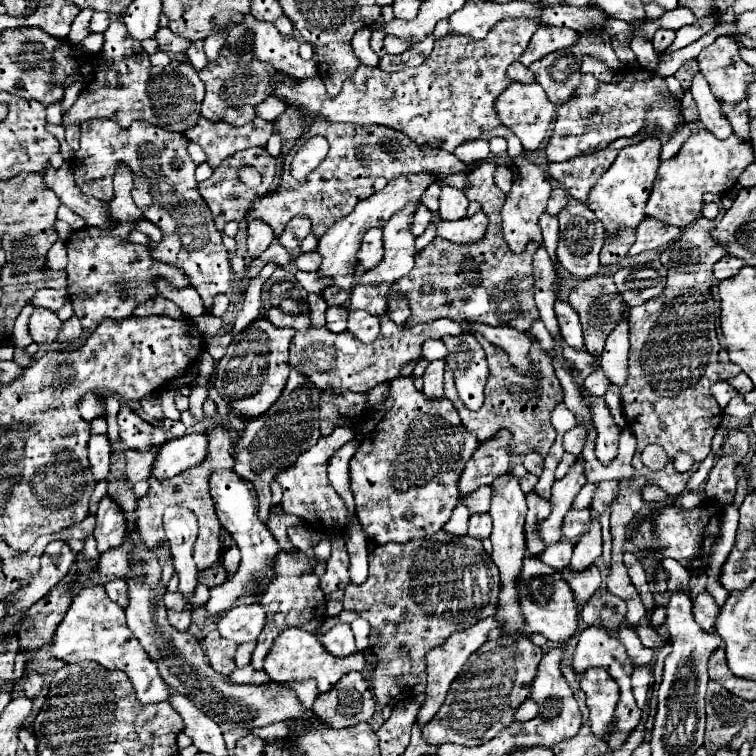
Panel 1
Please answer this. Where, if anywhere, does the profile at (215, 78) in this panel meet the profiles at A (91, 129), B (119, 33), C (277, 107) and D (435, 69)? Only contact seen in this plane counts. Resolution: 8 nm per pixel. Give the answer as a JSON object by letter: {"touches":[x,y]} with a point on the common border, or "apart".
{"A":"apart","B":{"touches":[204,92]},"C":{"touches":[259,102]},"D":{"touches":[271,81]}}

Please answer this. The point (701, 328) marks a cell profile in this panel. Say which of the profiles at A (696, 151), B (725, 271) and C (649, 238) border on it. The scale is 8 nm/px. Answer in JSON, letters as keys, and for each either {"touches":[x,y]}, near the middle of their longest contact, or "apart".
{"A":{"touches":[712,193]},"B":{"touches":[713,265]},"C":{"touches":[676,238]}}

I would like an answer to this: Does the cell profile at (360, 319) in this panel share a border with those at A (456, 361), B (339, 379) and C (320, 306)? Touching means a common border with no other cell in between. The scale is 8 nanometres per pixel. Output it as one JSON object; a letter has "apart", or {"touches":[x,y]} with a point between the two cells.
{"A":"apart","B":{"touches":[364,342]},"C":"apart"}

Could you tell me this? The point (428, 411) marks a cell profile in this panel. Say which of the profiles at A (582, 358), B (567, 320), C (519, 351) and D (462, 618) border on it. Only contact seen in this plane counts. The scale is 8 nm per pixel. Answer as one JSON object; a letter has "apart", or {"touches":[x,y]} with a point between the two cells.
{"A":"apart","B":"apart","C":"apart","D":{"touches":[409,539]}}

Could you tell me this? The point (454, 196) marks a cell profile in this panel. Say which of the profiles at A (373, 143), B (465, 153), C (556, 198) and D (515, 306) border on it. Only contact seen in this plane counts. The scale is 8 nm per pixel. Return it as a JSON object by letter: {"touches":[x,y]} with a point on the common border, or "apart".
{"A":{"touches":[452,186]},"B":"apart","C":"apart","D":{"touches":[466,195]}}

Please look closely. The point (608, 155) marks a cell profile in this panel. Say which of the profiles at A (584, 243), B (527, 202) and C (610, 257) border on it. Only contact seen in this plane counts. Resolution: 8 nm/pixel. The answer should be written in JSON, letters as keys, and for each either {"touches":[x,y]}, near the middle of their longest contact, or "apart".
{"A":{"touches":[579,201]},"B":{"touches":[551,179]},"C":"apart"}

